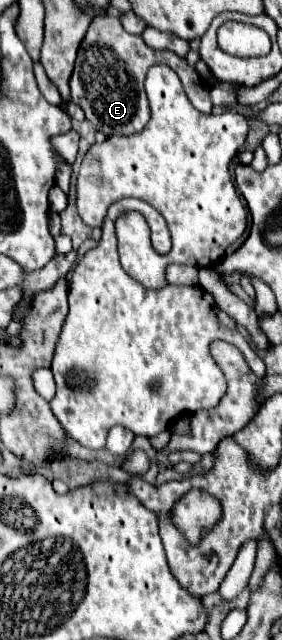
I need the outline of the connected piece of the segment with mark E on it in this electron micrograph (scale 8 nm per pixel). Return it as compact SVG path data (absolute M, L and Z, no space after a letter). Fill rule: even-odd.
M112 16L94 18L94 22L88 26L88 32L78 48L76 66L70 78L72 102L76 102L84 110L86 120L98 132L104 132L106 136L136 134L146 126L150 118L148 98L144 92L144 78L148 68L154 64L178 68L178 78L182 80L186 96L194 104L194 108L200 110L202 114L212 112L210 90L206 82L198 76L198 72L186 62L186 58L180 58L168 50L152 50L142 42L140 36L128 34L122 28L120 20Z

